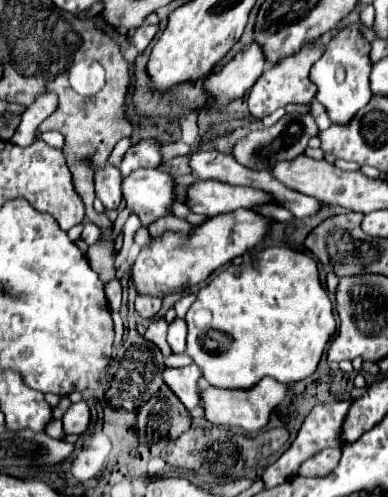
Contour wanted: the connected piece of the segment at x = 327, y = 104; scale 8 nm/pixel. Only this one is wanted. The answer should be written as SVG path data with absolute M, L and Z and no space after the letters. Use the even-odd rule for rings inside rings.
M359 27L343 29L329 41L325 55L311 69L311 81L317 85L317 101L327 109L327 115L335 125L347 125L347 121L351 121L351 117L355 117L371 99L369 49L371 45L365 41Z

